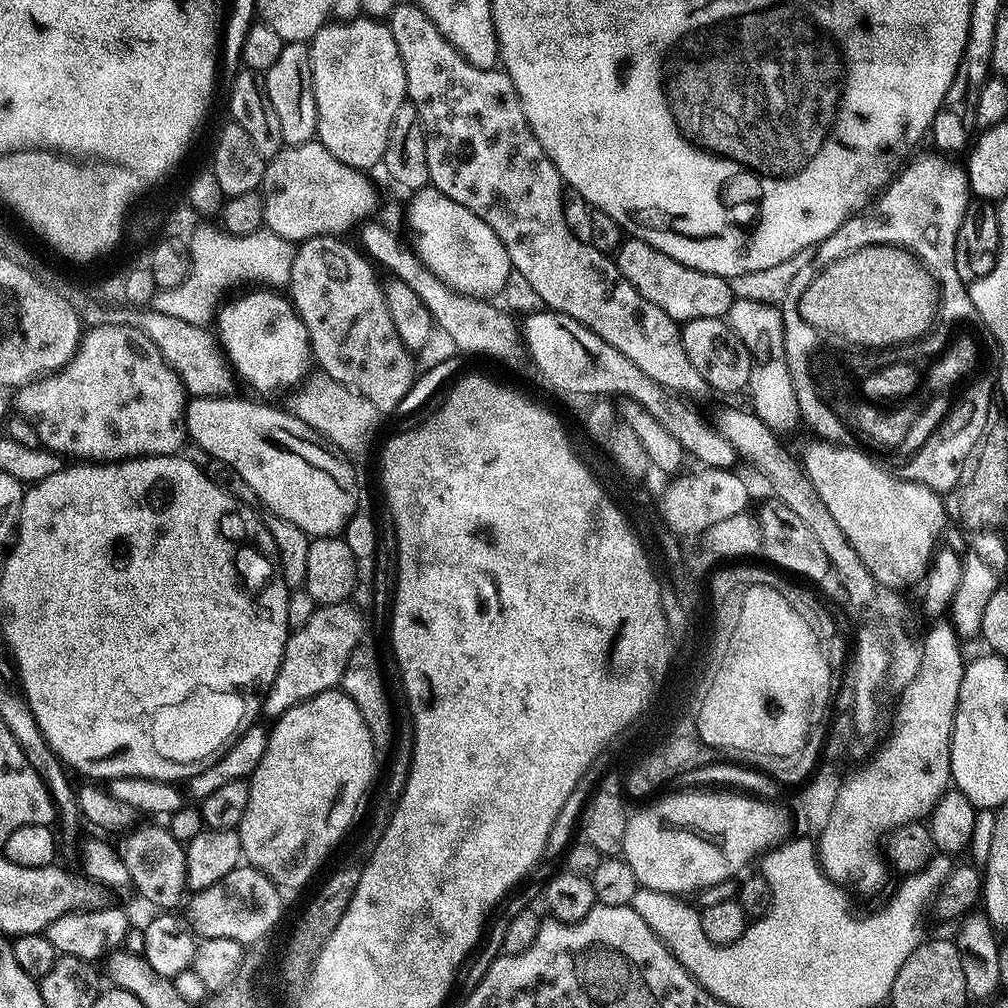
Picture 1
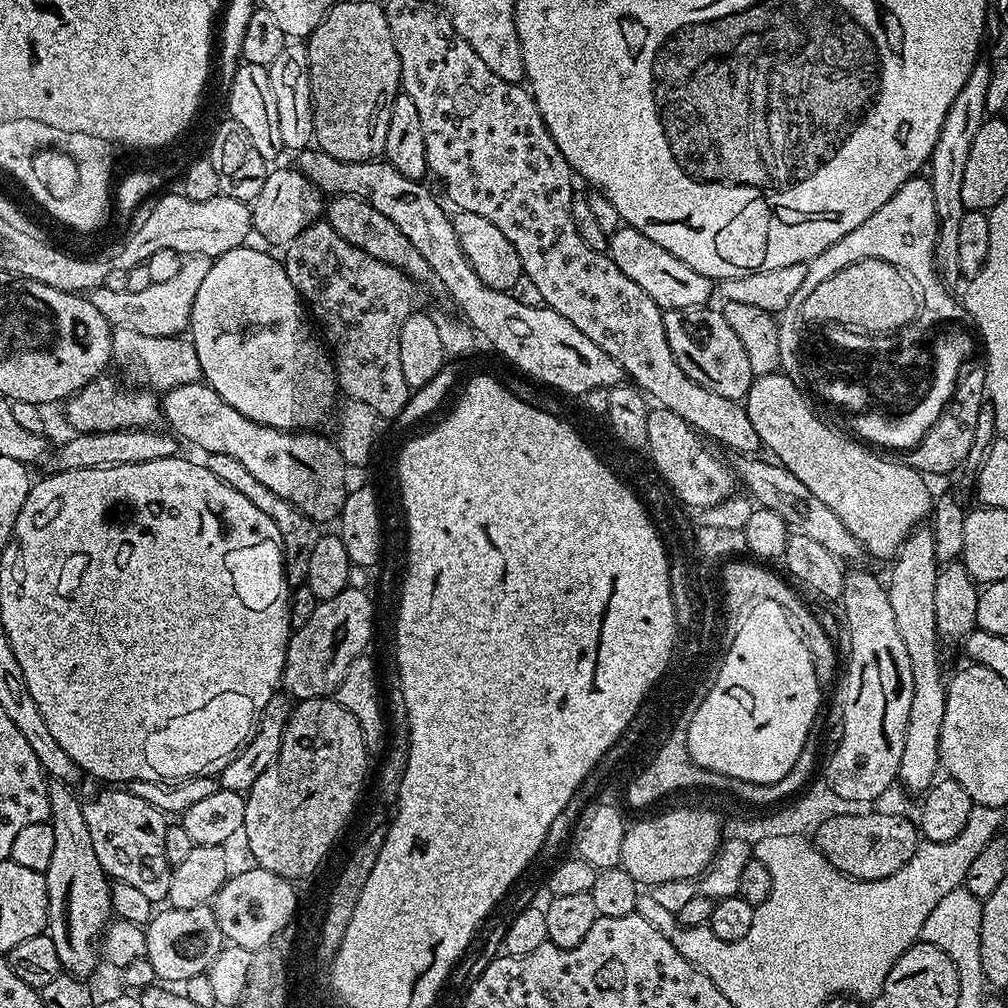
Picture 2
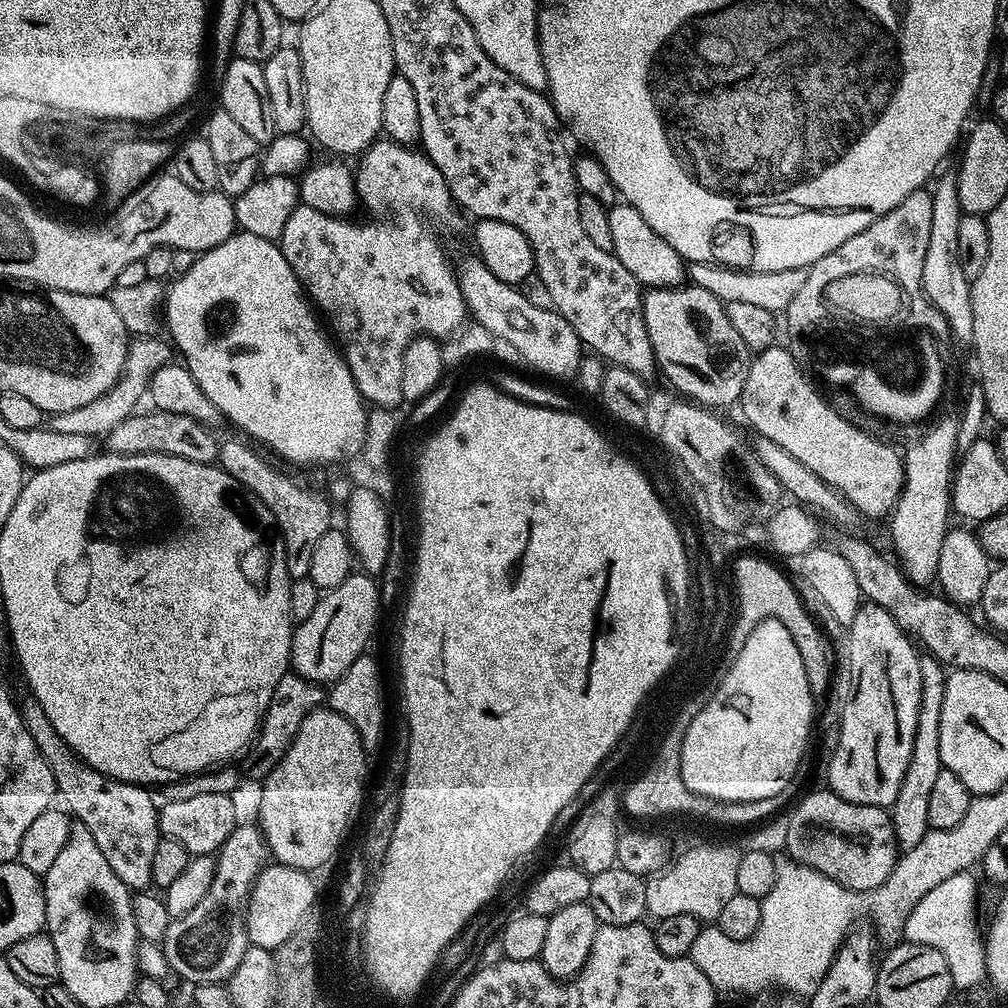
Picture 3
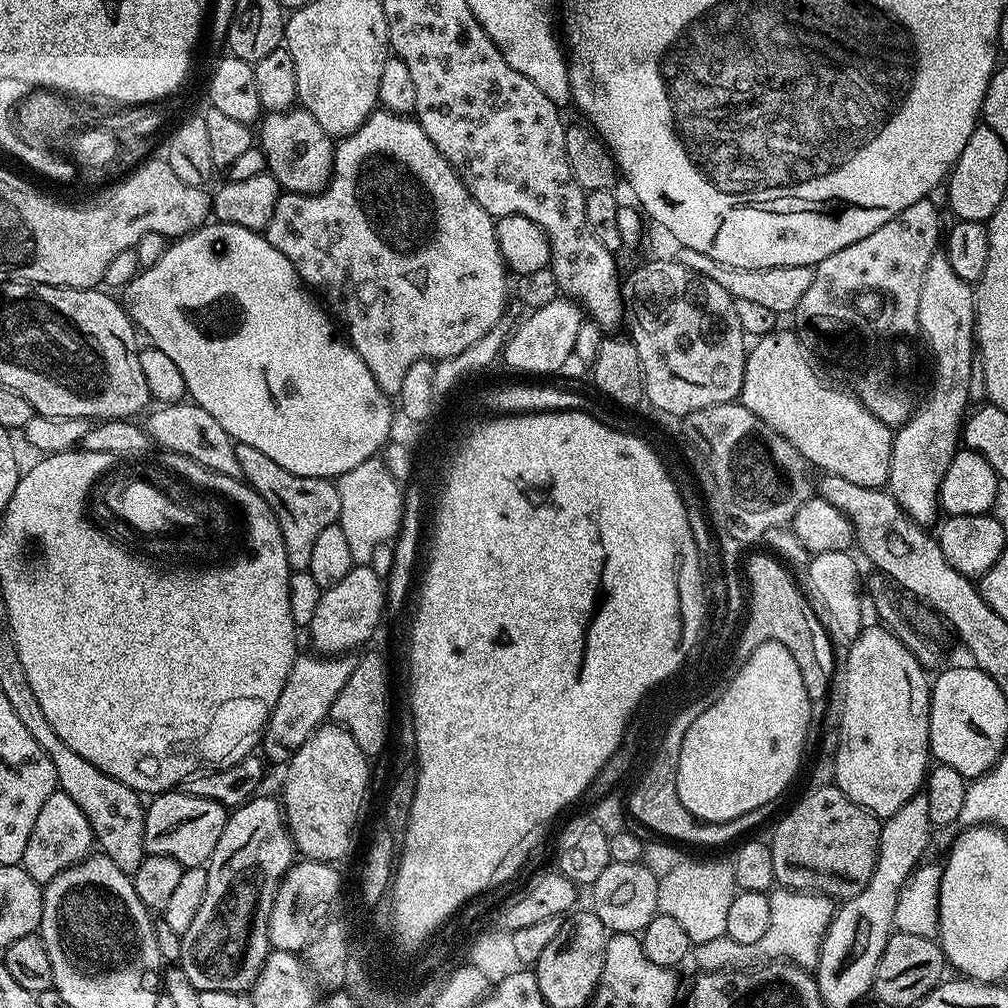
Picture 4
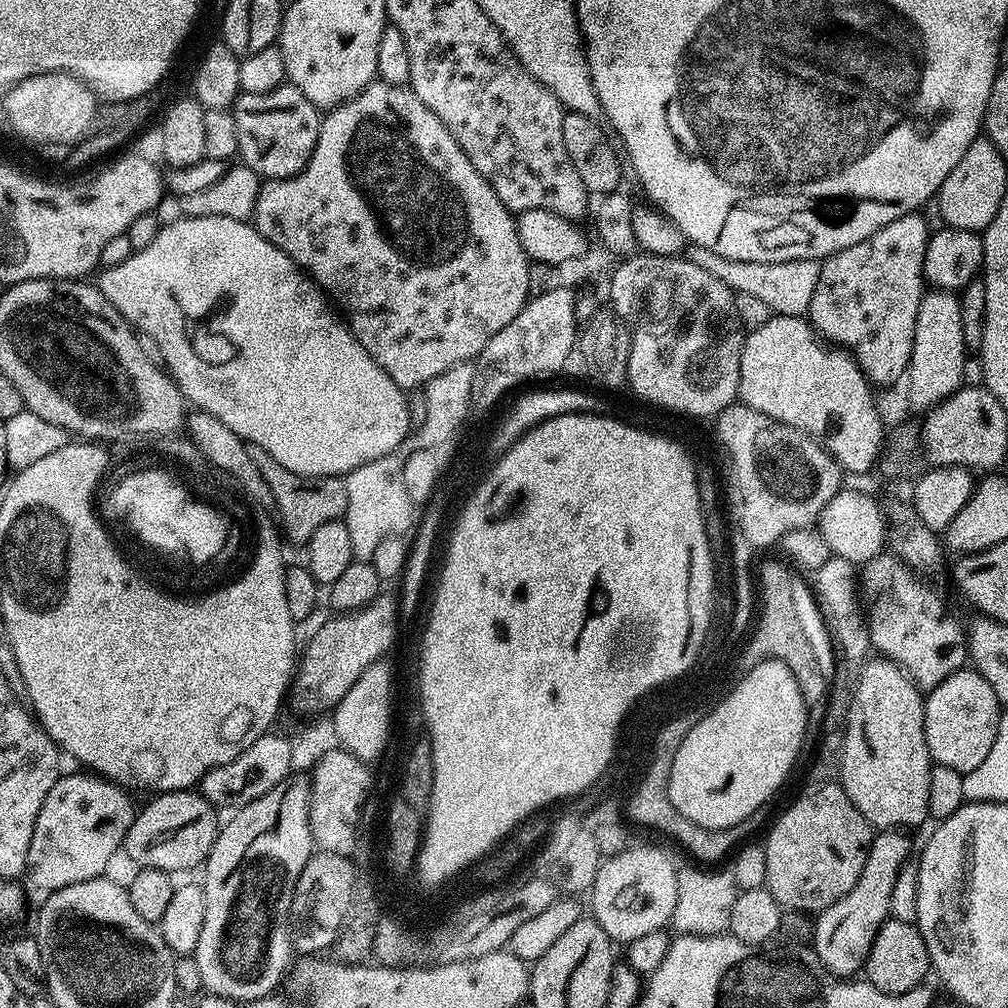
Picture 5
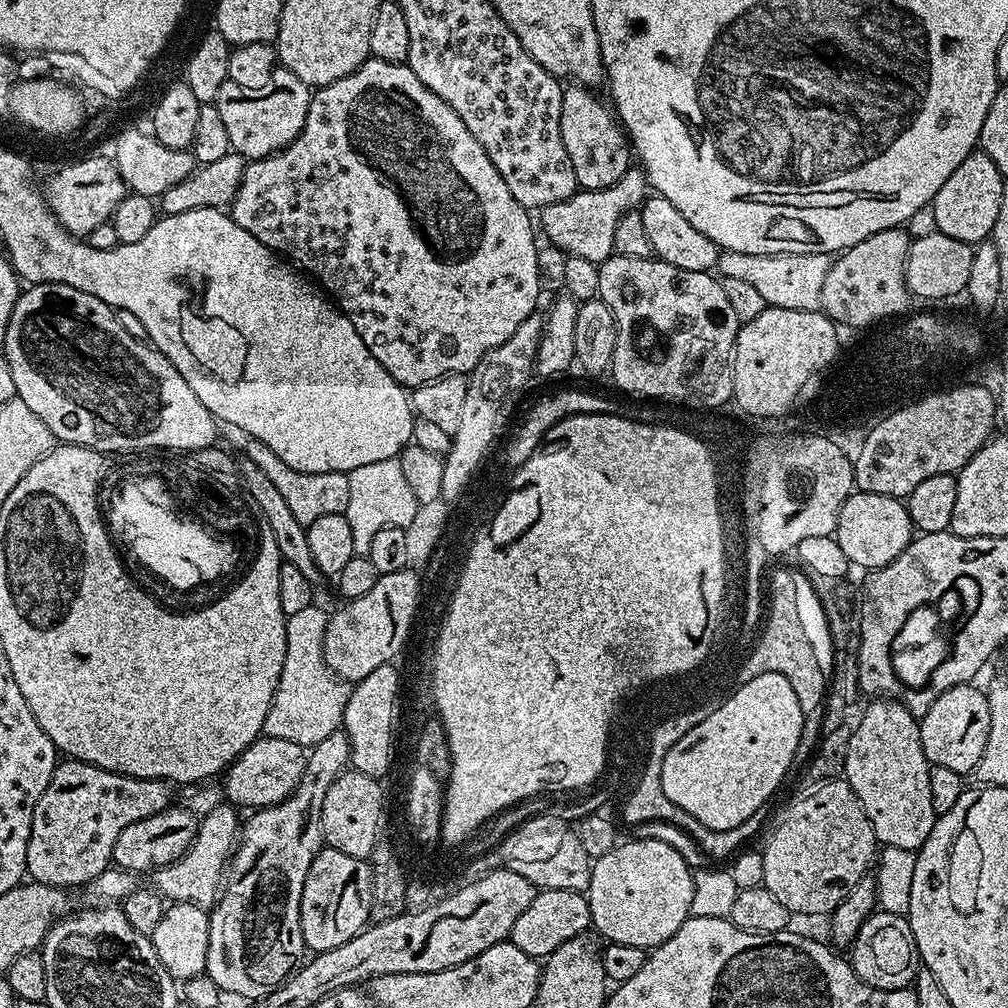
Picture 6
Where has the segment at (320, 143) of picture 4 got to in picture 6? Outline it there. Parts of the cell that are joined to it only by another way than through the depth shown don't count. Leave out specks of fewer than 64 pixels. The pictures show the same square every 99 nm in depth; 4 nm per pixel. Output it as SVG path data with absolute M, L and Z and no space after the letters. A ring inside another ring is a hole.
M278 66L262 90L242 90L242 86L234 82L222 82L214 103L226 125L226 135L230 137L232 151L242 154L245 160L251 162L274 156L299 138L300 131L306 126L312 94L313 89L302 82L298 74Z

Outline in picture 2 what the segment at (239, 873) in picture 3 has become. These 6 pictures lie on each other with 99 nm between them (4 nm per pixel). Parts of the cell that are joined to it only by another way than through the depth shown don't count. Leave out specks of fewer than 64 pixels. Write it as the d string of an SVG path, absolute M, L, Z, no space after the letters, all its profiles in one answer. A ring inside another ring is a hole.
M165 907L165 912L157 911L146 925L145 938L147 959L154 966L154 974L161 981L183 982L207 973L208 967L218 958L226 941L218 926L211 907L174 908Z

